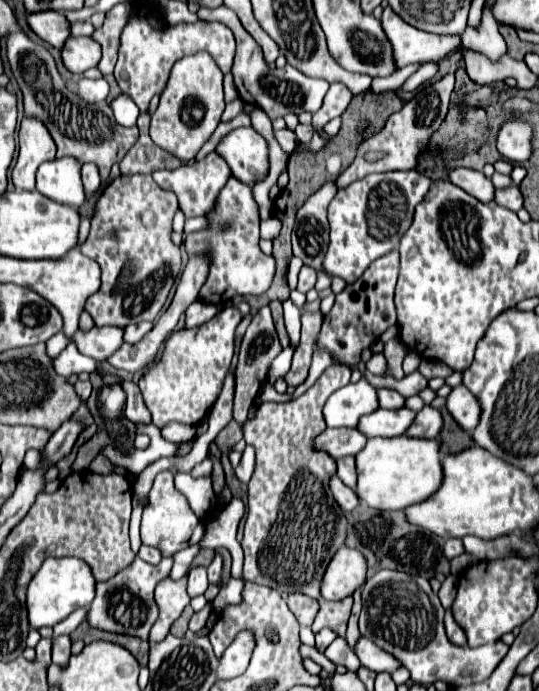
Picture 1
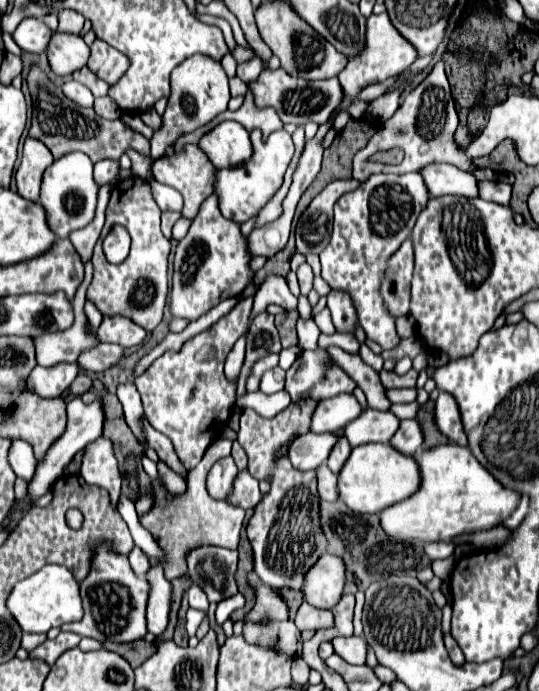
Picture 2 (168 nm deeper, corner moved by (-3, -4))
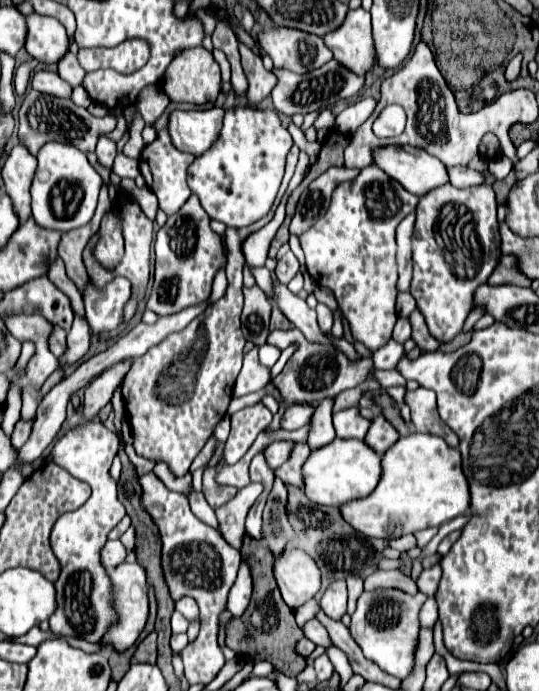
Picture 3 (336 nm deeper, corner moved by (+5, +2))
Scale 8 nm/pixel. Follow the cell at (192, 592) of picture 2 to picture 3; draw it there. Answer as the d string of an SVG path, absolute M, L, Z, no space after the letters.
M181 598L181 600L175 604L175 610L179 610L189 622L199 620L199 608L197 608L197 602L195 602L193 598Z

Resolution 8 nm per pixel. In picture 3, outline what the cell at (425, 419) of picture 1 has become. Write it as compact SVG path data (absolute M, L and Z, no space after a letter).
M377 416L369 426L365 442L369 448L377 450L377 454L383 454L389 446L393 446L393 442L397 442L397 438L399 438L397 430L383 416Z

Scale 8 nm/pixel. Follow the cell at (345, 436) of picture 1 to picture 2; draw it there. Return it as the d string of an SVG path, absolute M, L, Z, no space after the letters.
M309 432L305 436L299 436L289 448L291 464L299 470L315 470L317 464L325 464L329 452L333 450L333 444L337 444L339 438L341 434L333 434L333 432L325 432L325 434Z

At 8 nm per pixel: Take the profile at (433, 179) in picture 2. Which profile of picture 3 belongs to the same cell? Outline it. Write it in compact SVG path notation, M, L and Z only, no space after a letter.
M385 146L373 150L373 164L401 182L405 190L423 196L429 190L449 182L445 164L421 148Z

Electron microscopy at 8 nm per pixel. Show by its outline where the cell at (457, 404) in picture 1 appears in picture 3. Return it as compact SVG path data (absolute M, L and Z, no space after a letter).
M421 386L413 392L407 390L405 404L411 408L411 420L413 420L413 424L419 432L439 436L451 448L459 446L457 434L453 434L453 430L449 430L449 426L445 426L445 422L441 422L441 418L437 414L437 404L435 404L433 390L427 390L427 388L421 388Z

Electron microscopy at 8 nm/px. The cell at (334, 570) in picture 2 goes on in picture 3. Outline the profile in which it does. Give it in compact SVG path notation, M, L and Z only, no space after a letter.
M285 548L273 562L273 576L289 608L311 600L321 588L321 572L303 550Z

